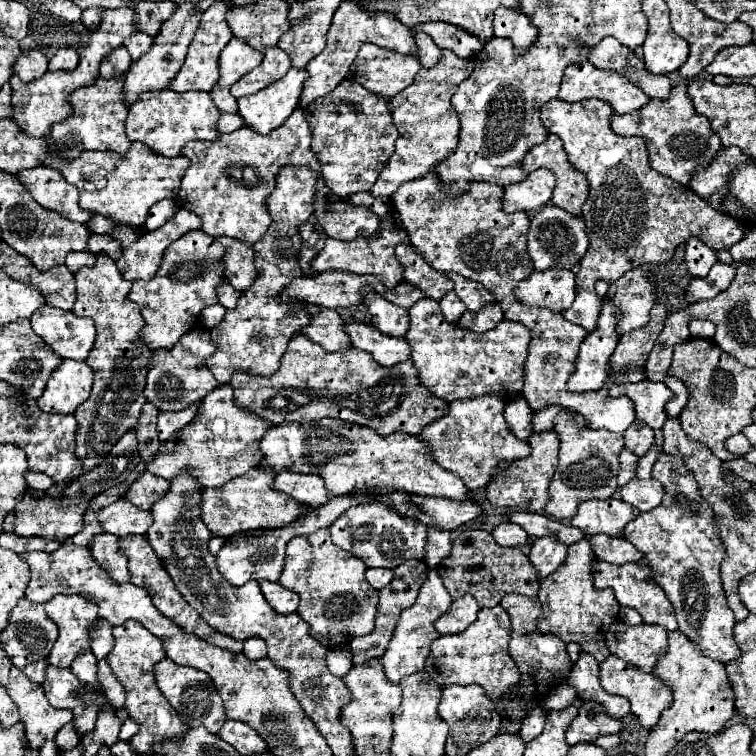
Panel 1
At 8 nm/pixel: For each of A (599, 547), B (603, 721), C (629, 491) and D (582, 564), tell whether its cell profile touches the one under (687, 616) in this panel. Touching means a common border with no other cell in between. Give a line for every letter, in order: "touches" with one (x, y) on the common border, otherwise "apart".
A: touches (632, 545)
B: apart
C: touches (662, 497)
D: apart

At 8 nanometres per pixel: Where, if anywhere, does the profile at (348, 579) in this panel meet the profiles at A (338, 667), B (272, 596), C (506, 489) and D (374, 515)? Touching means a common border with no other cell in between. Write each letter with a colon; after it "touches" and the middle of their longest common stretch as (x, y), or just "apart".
A: touches (337, 646)
B: touches (294, 592)
C: apart
D: touches (346, 550)

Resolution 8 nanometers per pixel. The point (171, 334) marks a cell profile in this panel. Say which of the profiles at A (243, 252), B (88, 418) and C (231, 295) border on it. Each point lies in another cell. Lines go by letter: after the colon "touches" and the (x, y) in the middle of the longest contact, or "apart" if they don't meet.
A: touches (222, 257)
B: touches (142, 318)
C: touches (215, 290)

